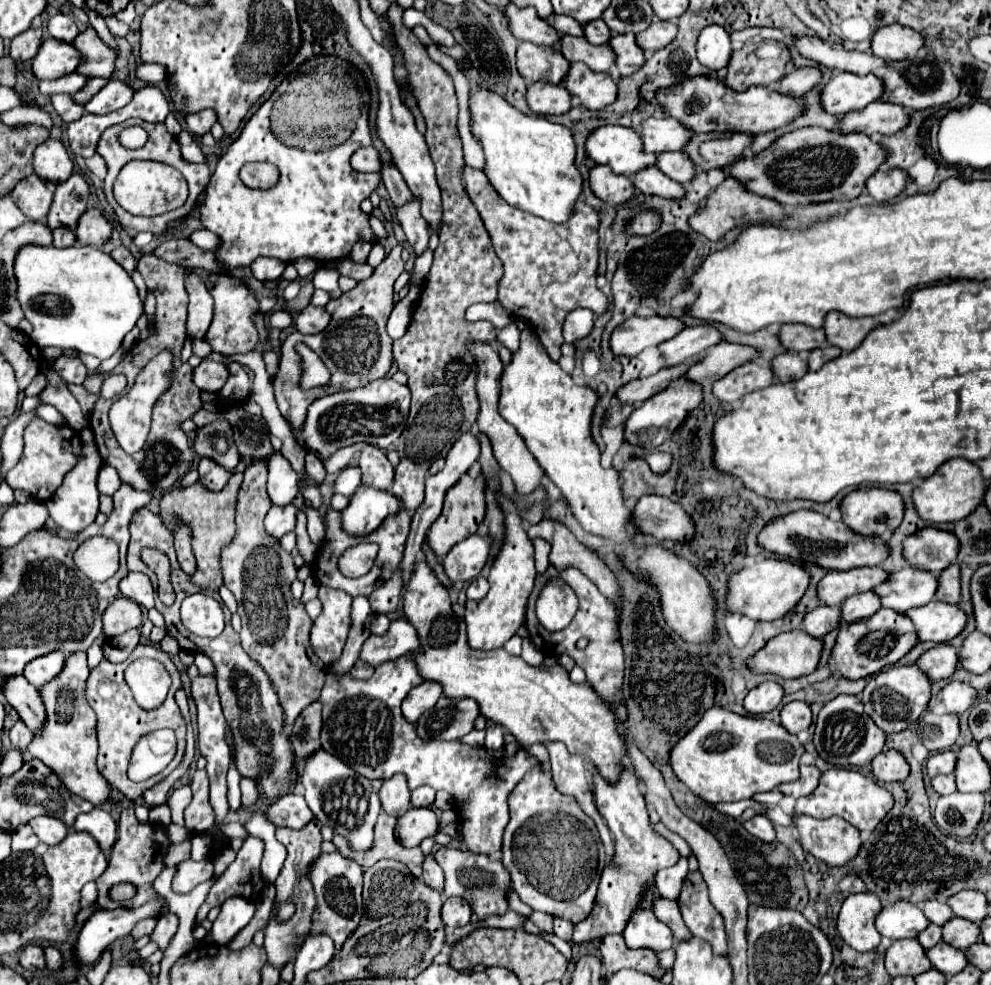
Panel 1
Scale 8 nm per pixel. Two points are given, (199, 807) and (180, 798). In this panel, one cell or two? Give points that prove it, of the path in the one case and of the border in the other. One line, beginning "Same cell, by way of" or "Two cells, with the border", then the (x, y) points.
Two cells, with the border (184, 826), (185, 809), (189, 806), (189, 803), (191, 803), (193, 799), (193, 791), (191, 789), (190, 784)

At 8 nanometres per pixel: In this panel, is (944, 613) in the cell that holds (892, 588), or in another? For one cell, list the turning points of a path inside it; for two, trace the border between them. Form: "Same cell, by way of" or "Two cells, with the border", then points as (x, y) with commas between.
Two cells, with the border (906, 614), (907, 611), (910, 611), (911, 609), (917, 607), (925, 606), (927, 603), (930, 603), (932, 600), (935, 599)

